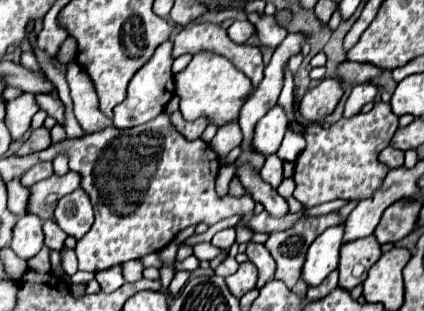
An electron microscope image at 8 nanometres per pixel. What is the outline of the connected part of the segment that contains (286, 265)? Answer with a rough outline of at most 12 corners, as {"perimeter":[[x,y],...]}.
{"perimeter":[[339,212],[299,218],[269,234],[265,248],[277,262],[275,278],[293,288],[307,246]]}

